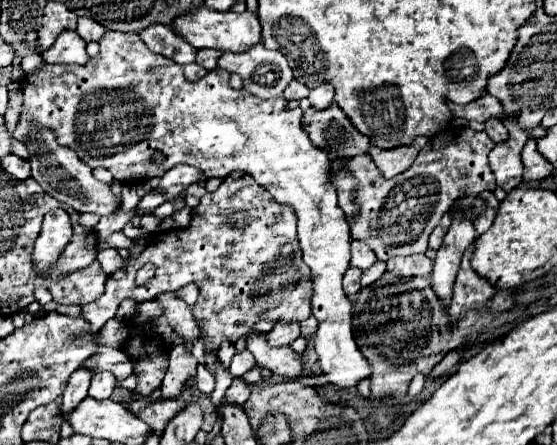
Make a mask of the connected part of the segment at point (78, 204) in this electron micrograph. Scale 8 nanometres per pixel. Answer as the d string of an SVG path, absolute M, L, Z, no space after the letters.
M36 131L28 143L28 149L32 153L30 165L32 165L32 177L42 185L42 189L58 199L60 203L72 207L76 213L96 213L96 215L110 215L120 209L122 197L116 197L110 191L108 183L96 181L92 175L92 169L76 159L76 153L68 147L60 147L56 143L56 137L50 131Z

